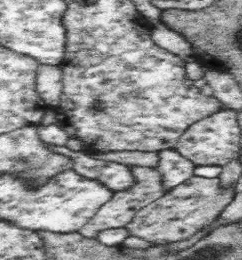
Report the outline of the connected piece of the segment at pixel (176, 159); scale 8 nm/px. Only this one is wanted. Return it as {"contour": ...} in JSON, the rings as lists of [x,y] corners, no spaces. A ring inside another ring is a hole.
{"contour":[[[169,148],[157,151],[158,169],[163,175],[166,188],[173,188],[186,180],[189,180],[194,174],[205,178],[218,178],[222,167],[195,167],[193,163],[178,150]]]}

